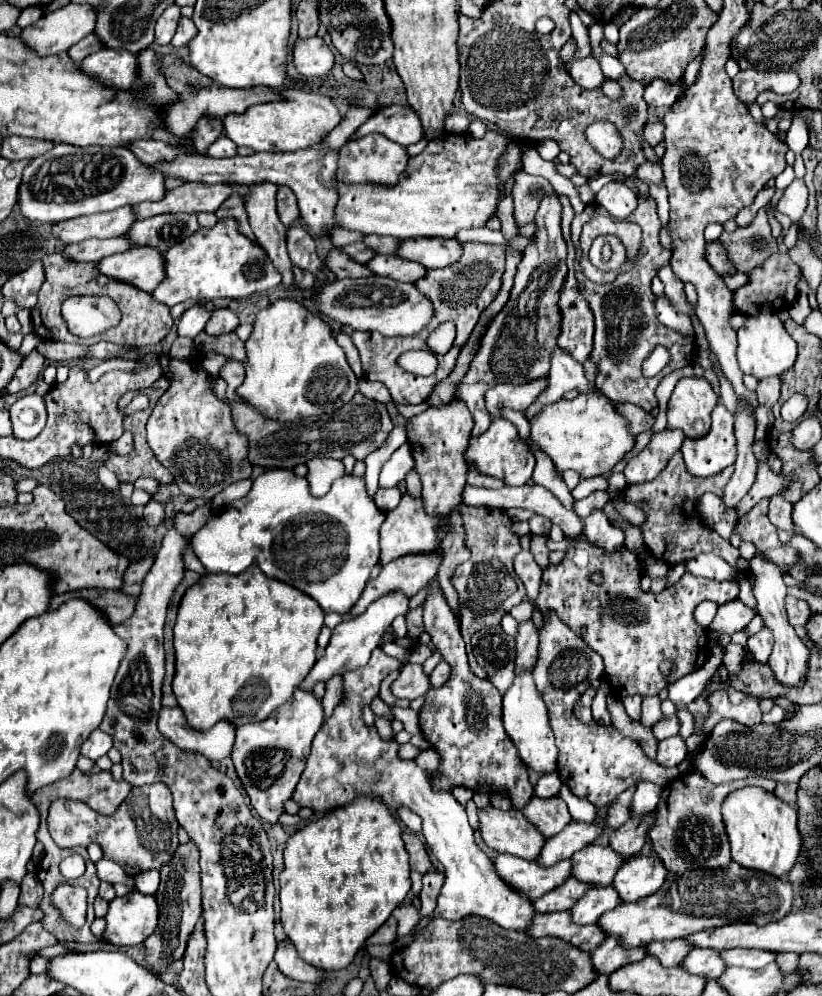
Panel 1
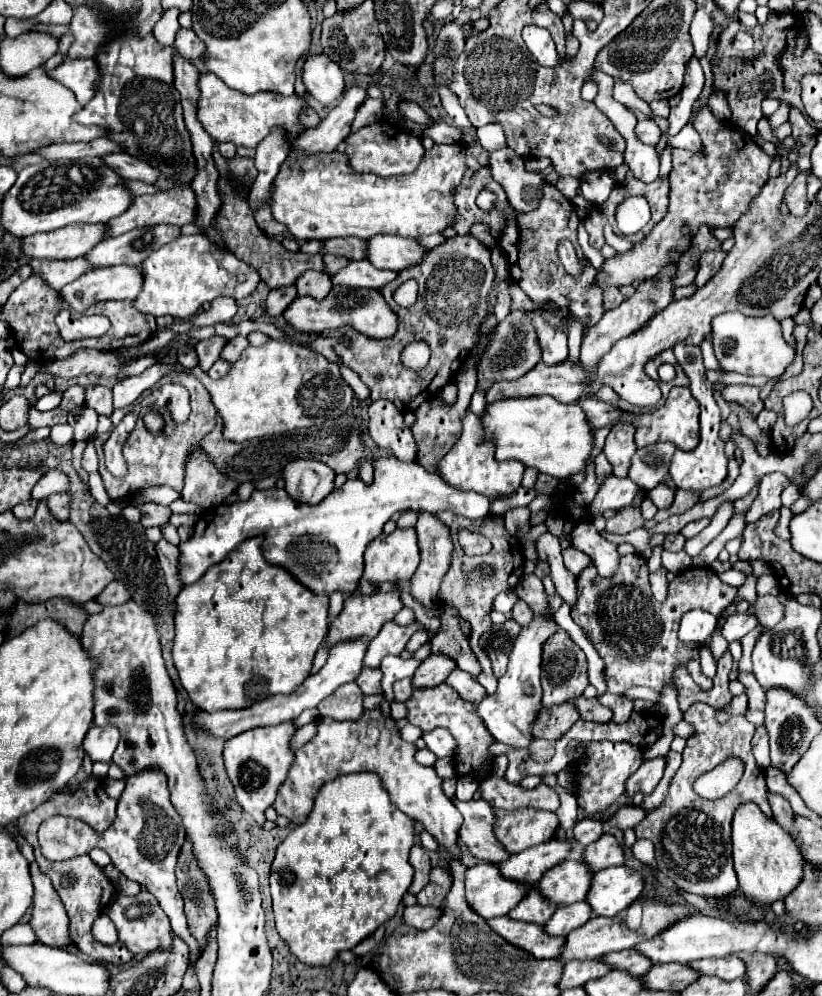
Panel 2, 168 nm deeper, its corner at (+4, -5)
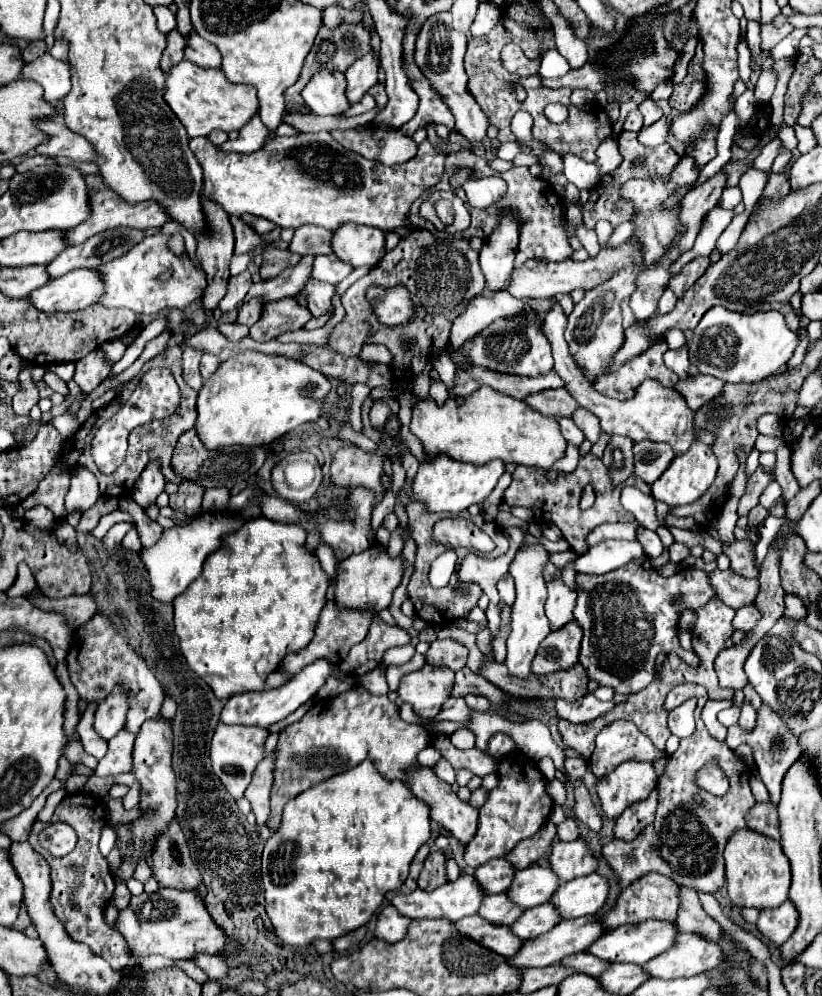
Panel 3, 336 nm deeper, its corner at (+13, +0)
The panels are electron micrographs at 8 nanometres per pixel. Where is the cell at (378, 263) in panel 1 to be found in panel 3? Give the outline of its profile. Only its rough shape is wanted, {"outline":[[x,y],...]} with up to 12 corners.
{"outline":[[317,255],[313,277],[337,285],[353,267],[335,255]]}

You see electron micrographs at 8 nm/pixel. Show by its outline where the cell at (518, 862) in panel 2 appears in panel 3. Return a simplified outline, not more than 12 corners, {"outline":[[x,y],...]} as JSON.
{"outline":[[505,857],[483,863],[473,875],[485,895],[507,891],[517,869]]}

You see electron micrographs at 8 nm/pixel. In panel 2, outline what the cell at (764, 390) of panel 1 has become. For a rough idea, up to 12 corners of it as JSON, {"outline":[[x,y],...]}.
{"outline":[[746,384],[726,386],[720,394],[724,402],[746,406],[754,416],[764,402],[758,388]]}

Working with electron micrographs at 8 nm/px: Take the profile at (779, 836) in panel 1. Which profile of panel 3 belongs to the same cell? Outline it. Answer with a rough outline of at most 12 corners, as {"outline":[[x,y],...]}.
{"outline":[[743,827],[725,871],[739,907],[779,907],[791,869],[781,843]]}

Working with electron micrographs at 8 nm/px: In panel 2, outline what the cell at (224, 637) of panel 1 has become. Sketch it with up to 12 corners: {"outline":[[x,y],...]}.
{"outline":[[262,536],[176,596],[172,654],[204,712],[290,694],[328,598]]}

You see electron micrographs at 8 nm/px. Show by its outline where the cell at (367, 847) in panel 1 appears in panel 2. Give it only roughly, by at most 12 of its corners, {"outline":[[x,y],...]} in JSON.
{"outline":[[378,774],[276,848],[276,930],[326,966],[392,918],[414,820]]}

